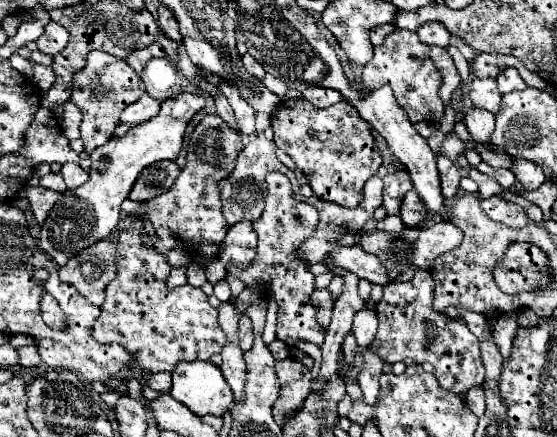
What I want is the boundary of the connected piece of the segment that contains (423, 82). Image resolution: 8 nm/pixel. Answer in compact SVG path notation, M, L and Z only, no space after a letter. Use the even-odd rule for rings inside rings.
M396 28L392 34L386 36L386 40L384 40L382 46L374 48L374 58L364 66L364 70L362 70L364 88L372 90L372 88L380 88L380 86L390 86L394 90L396 102L404 110L410 110L408 118L412 122L420 122L420 120L424 120L424 122L438 122L444 116L444 104L440 104L440 96L438 96L440 72L436 72L436 66L432 64L428 52L430 52L430 46L424 44L424 42L420 42L420 38L418 38L416 32L408 32L408 30Z

